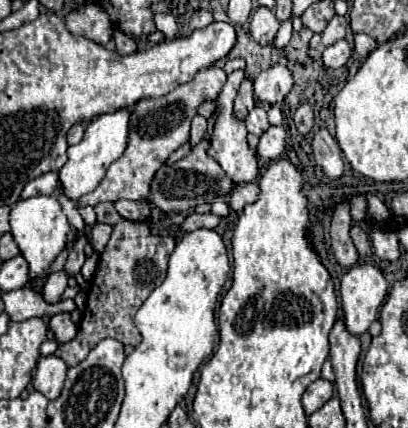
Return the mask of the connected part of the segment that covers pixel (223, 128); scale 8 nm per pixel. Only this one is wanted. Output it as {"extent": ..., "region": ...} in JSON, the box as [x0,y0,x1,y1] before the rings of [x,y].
{"extent":[209,70,259,186],"region":[[[235,70],[229,74],[227,84],[223,86],[221,94],[217,96],[215,104],[215,126],[213,126],[213,134],[211,134],[211,146],[209,146],[209,156],[213,156],[221,168],[225,170],[227,178],[237,186],[237,184],[245,184],[245,182],[253,182],[259,174],[259,166],[257,166],[257,154],[249,148],[247,144],[247,128],[245,124],[233,114],[233,100],[237,96],[239,90],[239,82],[245,78],[243,70]]]}

